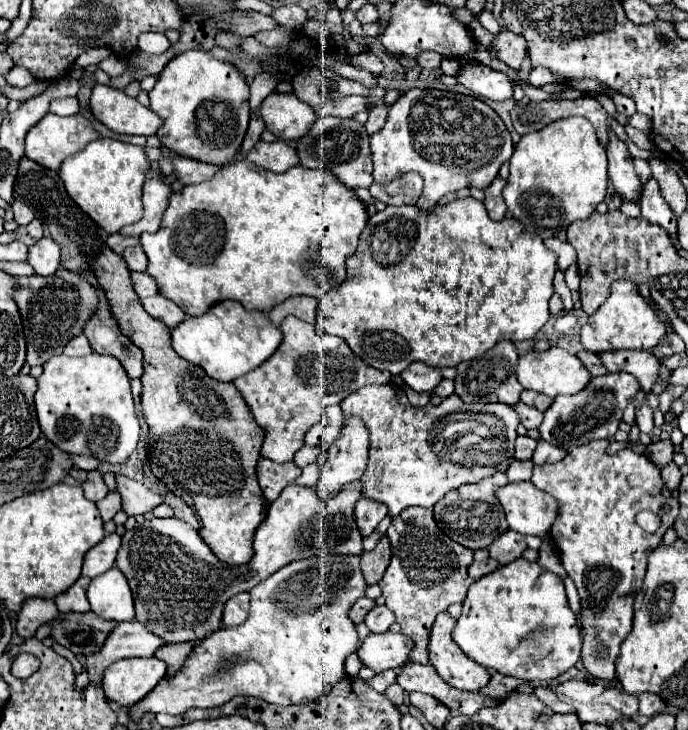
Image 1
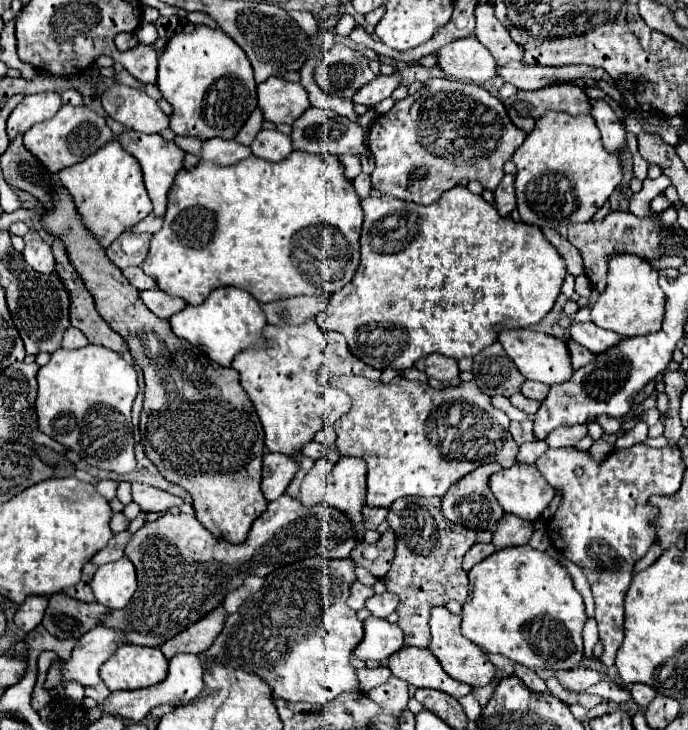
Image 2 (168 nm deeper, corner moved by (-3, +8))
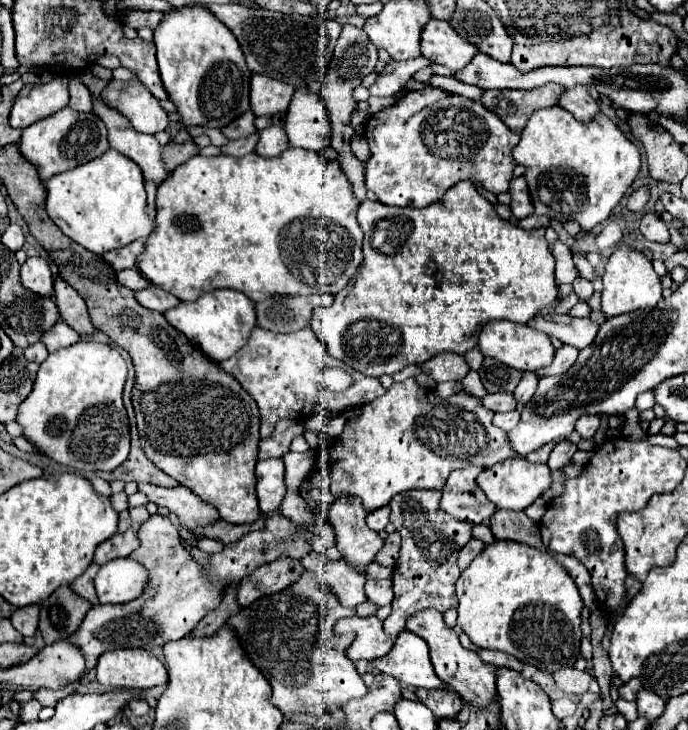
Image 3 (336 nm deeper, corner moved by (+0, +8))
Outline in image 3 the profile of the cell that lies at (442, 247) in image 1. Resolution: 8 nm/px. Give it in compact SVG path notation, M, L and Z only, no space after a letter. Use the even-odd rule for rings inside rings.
M461 181L455 187L451 187L445 197L437 203L431 203L429 207L423 209L399 209L399 207L385 207L379 201L365 201L359 205L357 209L357 217L359 217L359 225L365 233L363 239L363 263L357 271L357 275L353 275L353 279L347 283L345 289L341 289L335 295L333 305L329 307L319 307L313 311L311 317L311 327L315 331L315 335L325 343L327 351L331 357L339 359L341 363L347 363L349 367L353 367L355 371L369 375L369 377L381 377L381 375L395 375L399 371L403 371L407 365L417 365L417 363L425 363L427 359L431 359L431 355L439 355L445 351L463 355L469 349L473 349L477 345L477 335L481 331L481 327L487 321L493 319L509 319L515 323L527 323L529 319L533 319L541 307L551 305L557 299L557 283L555 283L555 261L549 249L549 243L545 241L545 229L531 229L525 231L509 221L503 221L497 213L493 203L489 203L471 181Z

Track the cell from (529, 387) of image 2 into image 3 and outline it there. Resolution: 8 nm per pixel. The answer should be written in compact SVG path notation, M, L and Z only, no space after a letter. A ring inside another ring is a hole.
M527 371L527 373L523 375L523 379L521 379L521 383L517 385L517 389L513 391L517 405L525 405L525 403L533 397L535 389L537 389L537 377L535 377L531 371Z

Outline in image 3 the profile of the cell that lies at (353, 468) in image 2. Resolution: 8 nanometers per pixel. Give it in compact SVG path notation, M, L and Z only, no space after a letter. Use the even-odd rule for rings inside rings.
M339 497L331 505L331 525L337 549L347 565L359 573L365 573L385 543L379 533L367 527L365 517L367 511L359 497Z

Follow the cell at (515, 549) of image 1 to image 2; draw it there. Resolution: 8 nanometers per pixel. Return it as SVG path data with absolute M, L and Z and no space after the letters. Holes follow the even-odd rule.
M504 515L498 521L492 543L496 545L496 549L526 545L528 539L532 537L532 531L534 531L534 527L530 521L524 521L524 519L514 517L514 515Z

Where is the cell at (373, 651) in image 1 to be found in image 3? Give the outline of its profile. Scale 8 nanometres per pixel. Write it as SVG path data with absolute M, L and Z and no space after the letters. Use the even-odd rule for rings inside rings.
M345 617L335 623L335 635L355 633L351 647L347 649L347 657L351 661L367 659L373 661L391 651L393 639L383 631L383 623L377 617Z

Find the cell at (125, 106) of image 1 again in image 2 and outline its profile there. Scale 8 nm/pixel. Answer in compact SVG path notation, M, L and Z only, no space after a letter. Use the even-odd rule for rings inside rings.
M114 83L102 93L102 107L112 119L140 133L158 133L168 127L168 115L152 97L122 83Z

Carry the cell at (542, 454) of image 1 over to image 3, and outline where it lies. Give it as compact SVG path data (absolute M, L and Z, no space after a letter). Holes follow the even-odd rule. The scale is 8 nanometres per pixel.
M583 415L583 419L579 419L575 429L581 433L583 439L591 439L593 433L599 429L599 425L601 425L601 415Z

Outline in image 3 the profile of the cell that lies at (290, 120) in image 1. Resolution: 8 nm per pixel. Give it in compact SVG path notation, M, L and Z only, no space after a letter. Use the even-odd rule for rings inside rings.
M255 75L251 77L251 91L249 91L249 103L251 111L259 117L273 117L275 113L287 111L291 97L295 93L295 87L289 87L287 83L275 81L265 75Z

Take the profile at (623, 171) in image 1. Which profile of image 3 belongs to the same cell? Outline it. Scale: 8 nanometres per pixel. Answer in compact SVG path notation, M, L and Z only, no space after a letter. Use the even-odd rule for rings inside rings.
M583 85L565 89L563 99L559 99L559 105L571 111L575 119L583 119L583 121L589 121L599 111L599 103L589 95L589 91Z

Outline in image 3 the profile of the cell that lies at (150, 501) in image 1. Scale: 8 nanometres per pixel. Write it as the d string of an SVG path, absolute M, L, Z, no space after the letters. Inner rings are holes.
M139 483L139 491L143 491L155 505L175 513L185 529L213 525L219 519L215 505L203 501L199 495L195 495L191 489L183 485L165 489L151 483Z

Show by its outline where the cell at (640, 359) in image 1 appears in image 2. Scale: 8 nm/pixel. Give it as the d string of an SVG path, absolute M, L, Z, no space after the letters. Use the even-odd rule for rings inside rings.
M590 321L574 323L570 327L570 333L572 333L574 341L578 341L580 345L584 345L586 349L590 349L596 355L600 355L602 351L608 351L610 347L614 347L622 341L622 337L614 335L614 331L604 331Z

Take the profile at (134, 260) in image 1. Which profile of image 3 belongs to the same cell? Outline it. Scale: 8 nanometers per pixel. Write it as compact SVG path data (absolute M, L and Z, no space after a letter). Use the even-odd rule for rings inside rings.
M133 241L125 247L119 247L119 249L113 249L113 251L107 251L103 257L105 261L109 261L117 271L121 269L133 269L135 267L135 259L137 255L145 249L145 243L143 241Z

